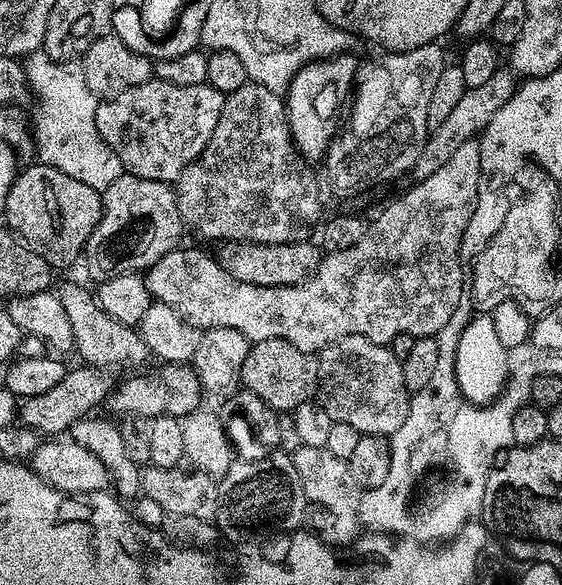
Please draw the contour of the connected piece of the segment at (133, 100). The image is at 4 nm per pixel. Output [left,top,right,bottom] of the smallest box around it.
[96,77,225,184]

